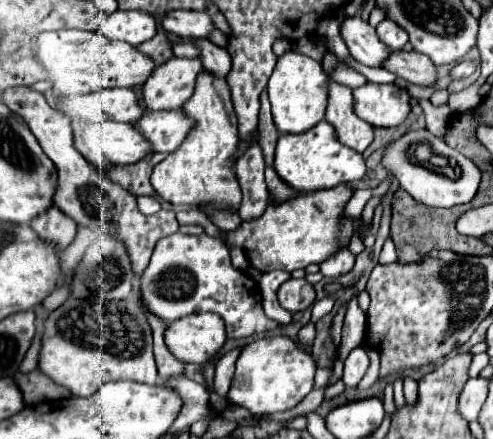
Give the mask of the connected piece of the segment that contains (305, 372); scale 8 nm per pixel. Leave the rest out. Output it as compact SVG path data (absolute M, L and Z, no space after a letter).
M263 337L241 349L237 357L235 377L229 389L229 399L245 407L253 415L279 413L293 409L311 389L315 377L315 361L289 337Z

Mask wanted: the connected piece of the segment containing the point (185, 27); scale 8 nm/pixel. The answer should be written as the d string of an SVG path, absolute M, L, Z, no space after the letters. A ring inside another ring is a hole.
M169 11L163 19L161 19L161 27L167 33L173 33L177 37L207 37L211 33L211 19L209 15L201 13L201 11Z

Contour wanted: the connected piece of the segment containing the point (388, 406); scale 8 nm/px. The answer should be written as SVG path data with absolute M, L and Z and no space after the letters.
M388 383L384 389L383 407L385 413L392 416L396 411L393 396L393 383Z

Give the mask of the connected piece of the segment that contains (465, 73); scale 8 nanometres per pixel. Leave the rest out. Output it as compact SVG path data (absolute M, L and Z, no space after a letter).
M461 61L461 63L457 63L457 65L451 67L449 75L451 75L451 79L465 79L465 77L469 77L473 71L475 71L475 63L471 63L471 61Z

